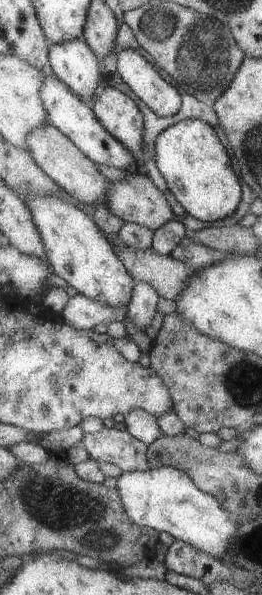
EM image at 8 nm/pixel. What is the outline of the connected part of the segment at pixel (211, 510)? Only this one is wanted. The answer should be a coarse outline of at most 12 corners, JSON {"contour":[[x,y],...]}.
{"contour":[[171,466],[123,472],[133,523],[225,560],[237,524]]}

